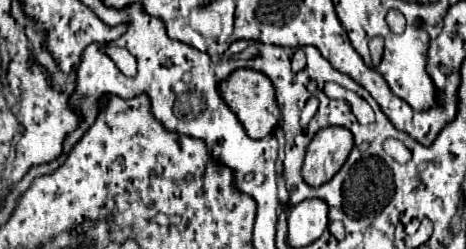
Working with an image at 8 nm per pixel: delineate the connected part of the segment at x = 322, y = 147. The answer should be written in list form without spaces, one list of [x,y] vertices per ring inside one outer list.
[[[344,127],[320,129],[306,149],[306,159],[302,167],[304,181],[312,187],[320,187],[330,181],[354,147],[352,133]]]

